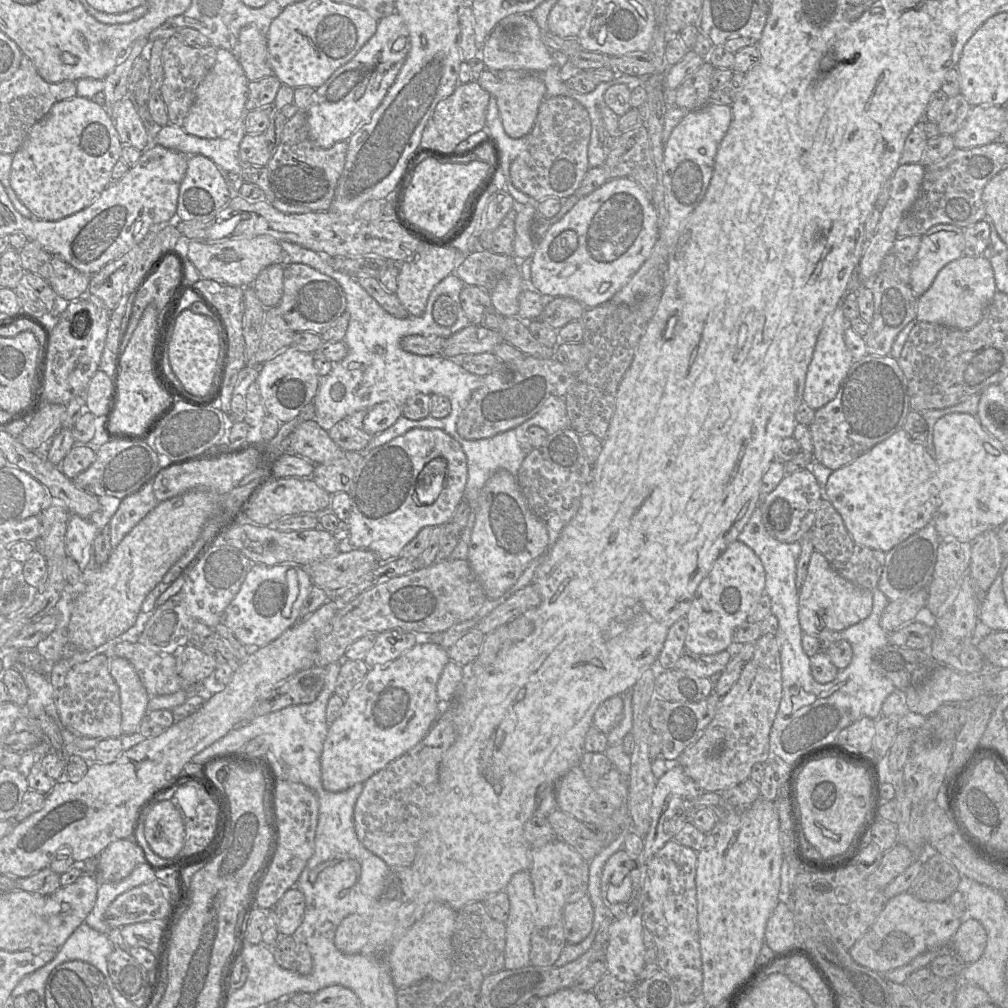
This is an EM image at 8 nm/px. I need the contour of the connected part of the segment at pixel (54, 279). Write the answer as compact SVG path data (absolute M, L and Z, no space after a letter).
M51 257L48 283L63 301L75 301L85 296L91 276L79 272L59 257Z

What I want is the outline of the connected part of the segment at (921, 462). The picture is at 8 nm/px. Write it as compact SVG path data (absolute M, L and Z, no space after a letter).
M901 428L851 463L832 471L825 486L825 497L840 514L856 543L887 553L934 519L939 504L937 464L925 445L913 441Z

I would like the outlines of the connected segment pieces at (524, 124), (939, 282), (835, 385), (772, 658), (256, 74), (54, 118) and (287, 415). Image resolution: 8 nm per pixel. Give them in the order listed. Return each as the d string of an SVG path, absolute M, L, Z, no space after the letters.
M486 68L480 73L478 83L496 98L500 118L508 136L521 138L530 133L540 104L546 97L546 87L541 78L526 77L514 82L500 81L490 69Z
M965 256L945 265L930 288L917 299L918 322L939 324L953 329L969 329L980 322L996 292L994 272L988 259Z
M840 302L824 320L806 374L803 400L814 410L818 410L835 398L854 362L844 340L844 331L847 327L850 327L850 320L844 316Z
M761 635L755 642L754 653L731 690L721 697L715 715L700 738L677 758L684 772L704 791L723 790L750 778L753 765L771 757L770 731L783 695L780 651L775 635Z
M247 25L240 31L238 61L249 82L273 75L268 59L266 35L255 25Z
M74 96L55 103L50 111L40 121L32 126L19 149L12 154L10 170L10 185L20 201L33 213L35 219L45 221L57 221L68 217L89 206L110 184L111 171L120 159L122 143L115 129L112 117L103 106L98 105L92 99Z
M287 347L257 368L256 382L265 404L266 413L286 423L313 401L321 383L314 365L314 355L296 348Z

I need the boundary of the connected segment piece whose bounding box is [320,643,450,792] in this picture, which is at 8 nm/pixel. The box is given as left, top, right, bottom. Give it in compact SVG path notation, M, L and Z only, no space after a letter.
M436 643L416 644L397 659L369 669L363 681L345 699L339 717L329 724L320 757L322 786L330 792L364 783L372 775L417 745L440 715L437 683L450 661L444 647Z

